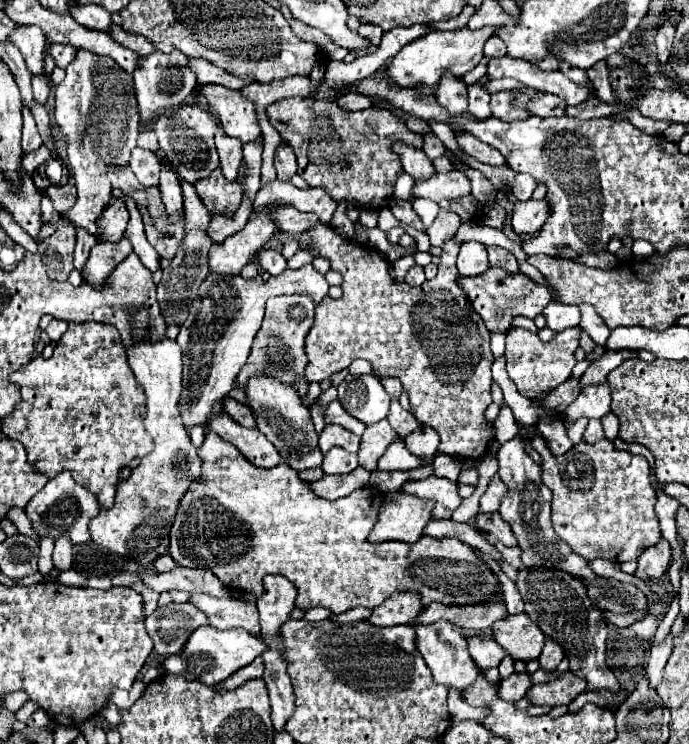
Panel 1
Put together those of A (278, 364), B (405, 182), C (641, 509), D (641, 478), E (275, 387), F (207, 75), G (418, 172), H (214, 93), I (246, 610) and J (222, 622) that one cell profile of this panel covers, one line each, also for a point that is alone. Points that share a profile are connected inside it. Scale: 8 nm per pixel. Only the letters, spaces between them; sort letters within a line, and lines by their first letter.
A
B
C D
E
F
G
H
I J

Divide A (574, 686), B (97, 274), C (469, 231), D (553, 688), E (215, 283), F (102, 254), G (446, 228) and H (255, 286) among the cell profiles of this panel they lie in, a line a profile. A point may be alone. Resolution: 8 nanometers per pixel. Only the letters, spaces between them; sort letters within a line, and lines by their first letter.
A D
B F
C
E H
G

